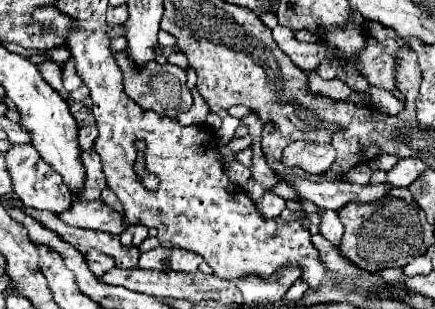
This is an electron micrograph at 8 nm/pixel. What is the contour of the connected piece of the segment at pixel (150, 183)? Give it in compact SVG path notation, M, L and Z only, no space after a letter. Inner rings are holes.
M136 142L136 148L138 152L135 171L139 175L144 187L150 191L155 191L159 185L159 179L149 173L145 167L142 167L142 160L144 159L144 142Z

